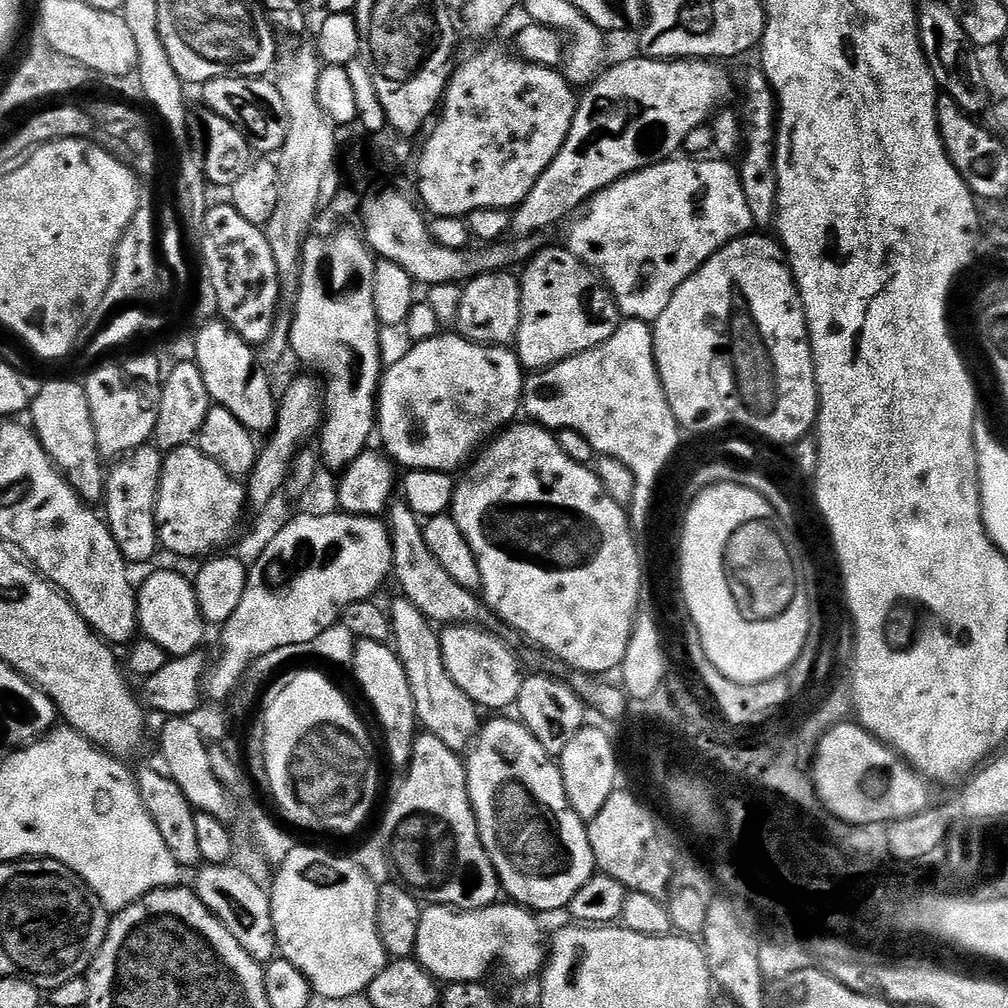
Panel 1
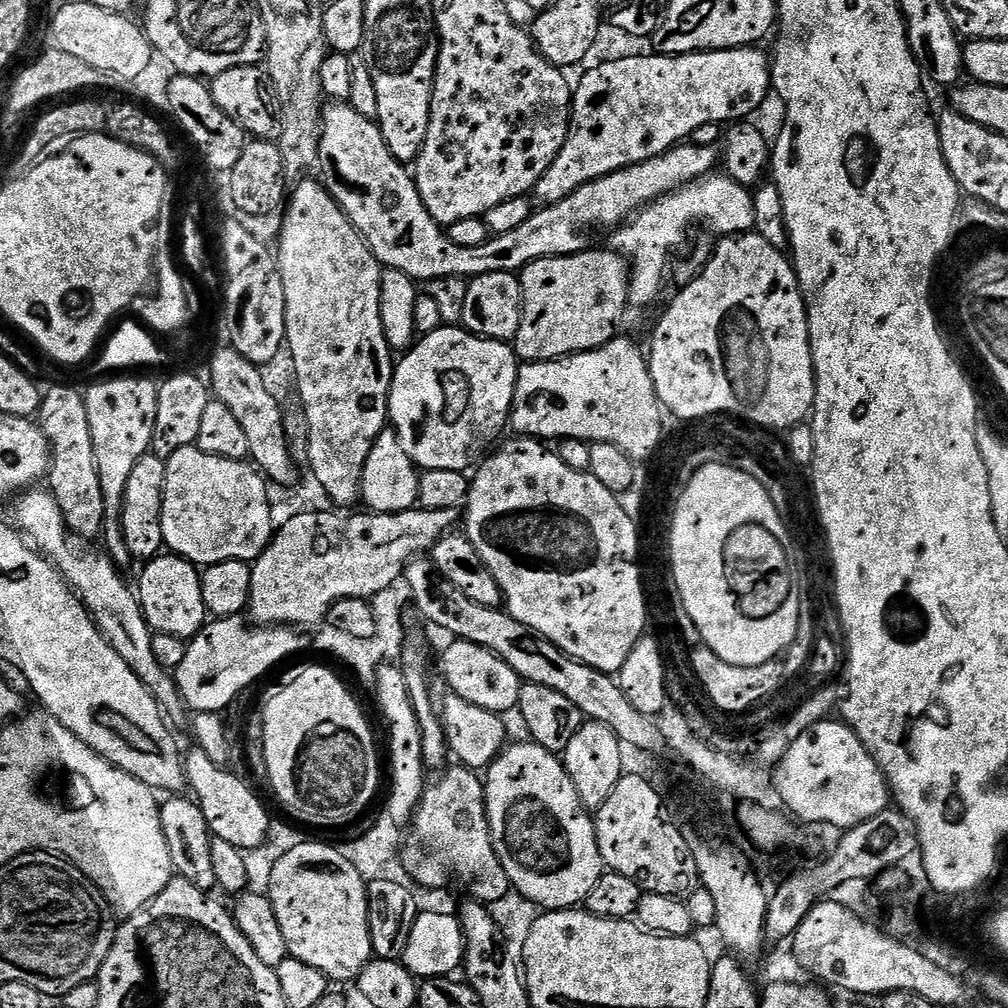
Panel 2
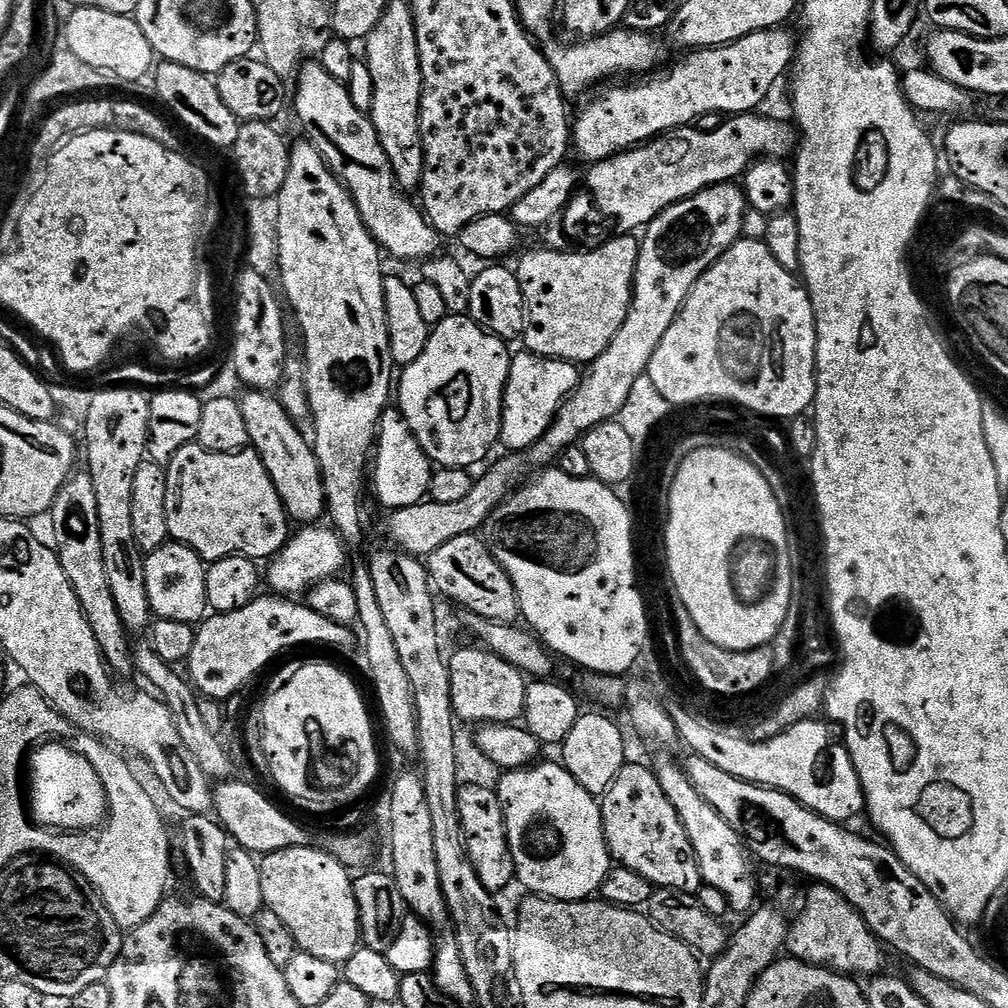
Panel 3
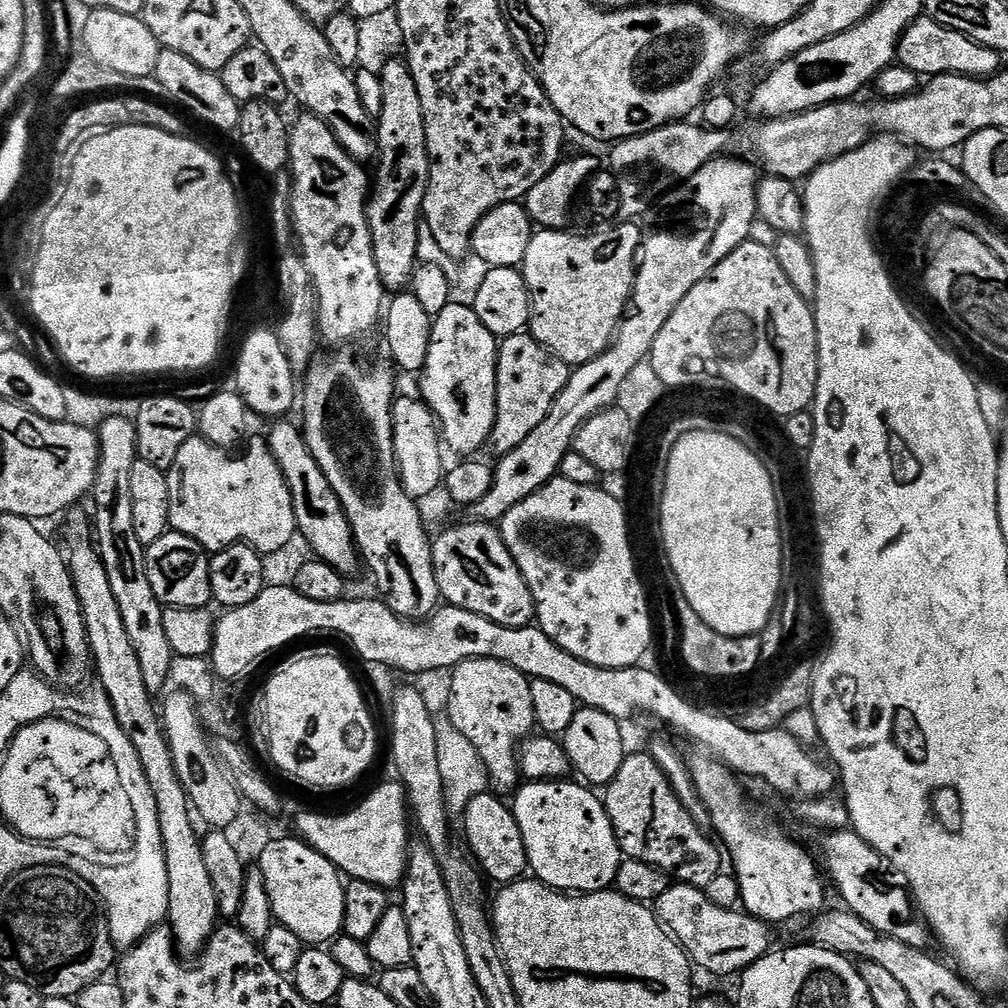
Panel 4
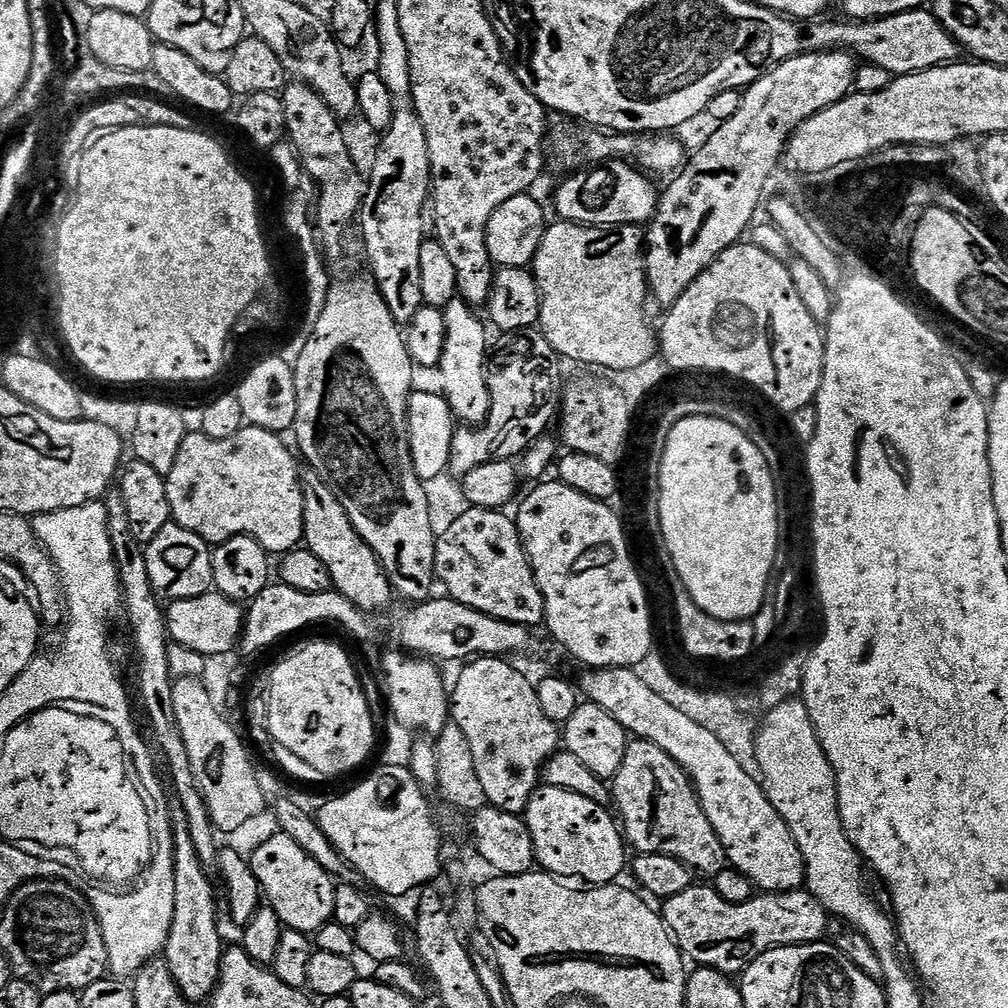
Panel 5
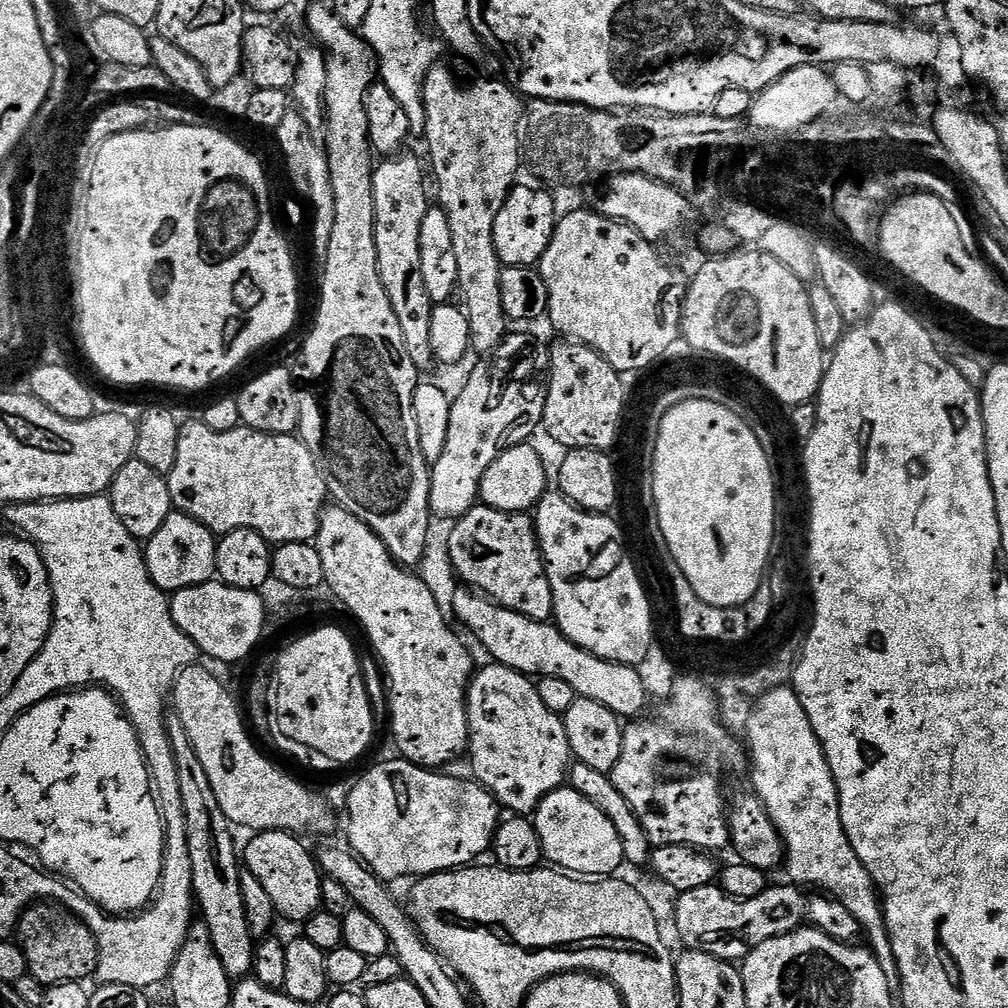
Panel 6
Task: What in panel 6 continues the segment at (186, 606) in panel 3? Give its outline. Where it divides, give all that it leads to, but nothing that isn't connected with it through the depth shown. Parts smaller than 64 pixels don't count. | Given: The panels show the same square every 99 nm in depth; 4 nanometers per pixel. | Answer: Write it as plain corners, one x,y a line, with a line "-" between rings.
173,510
166,522
162,522
158,534
154,534
146,542
144,561
148,567
148,577
165,594
205,584
216,576
217,543
217,537
211,528
195,520
193,516

